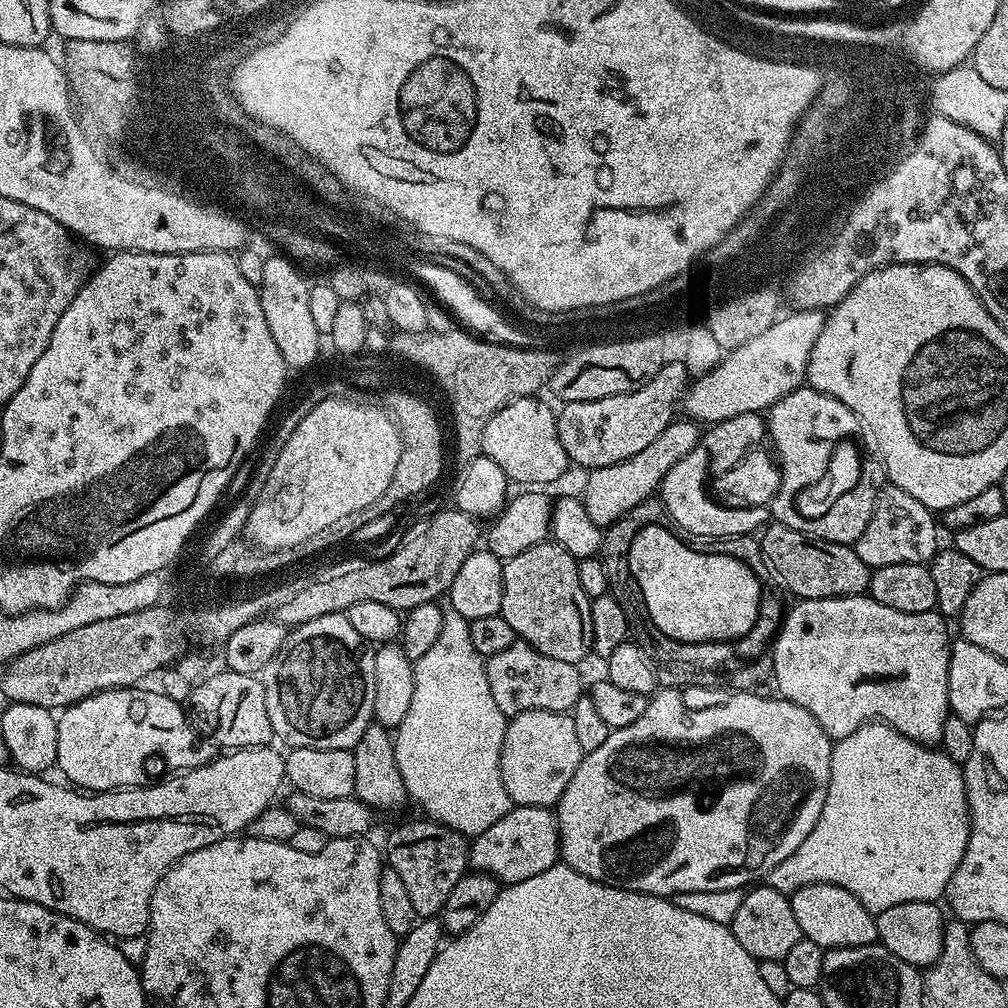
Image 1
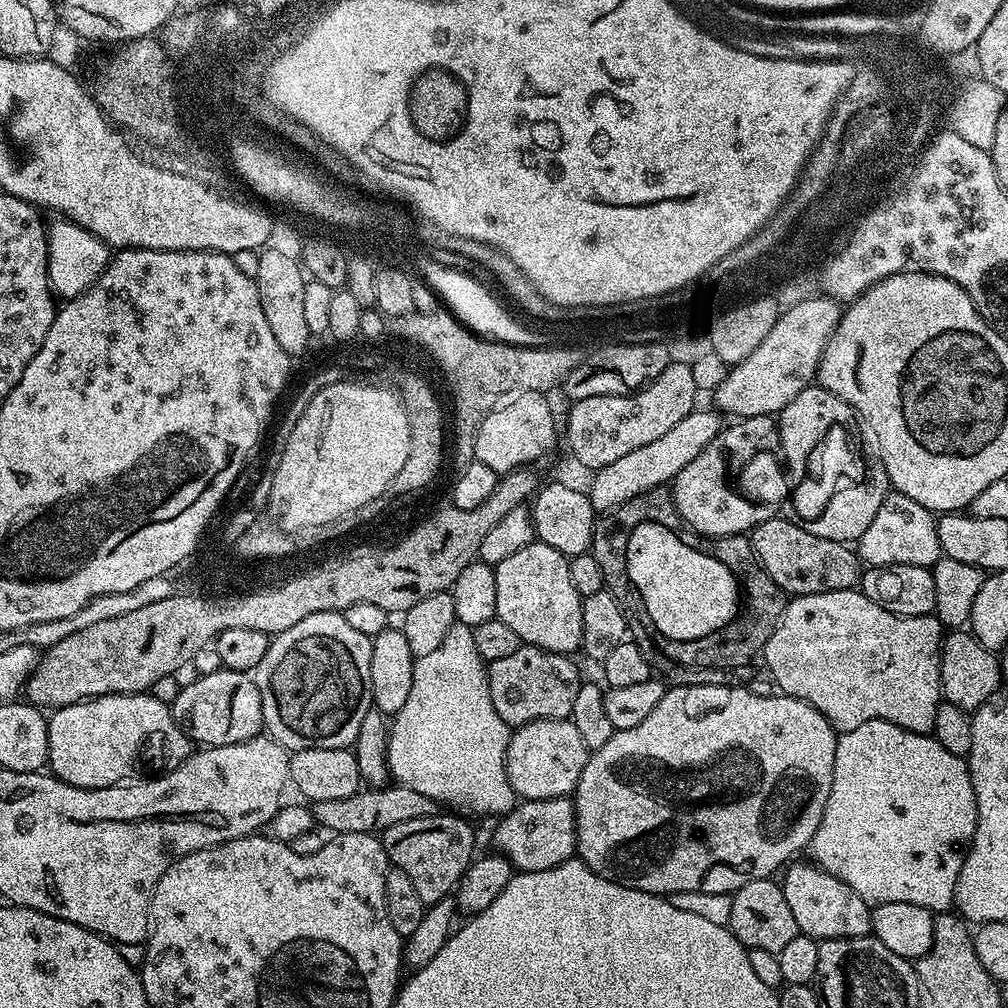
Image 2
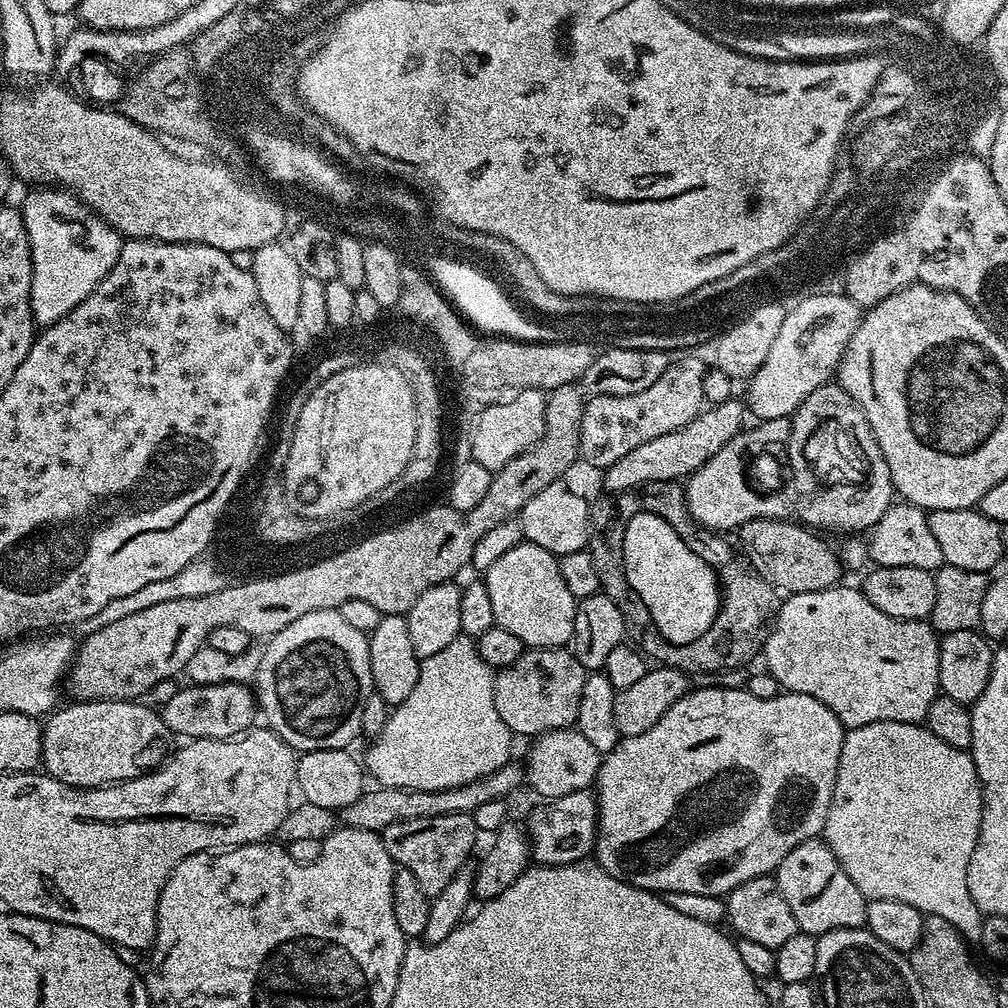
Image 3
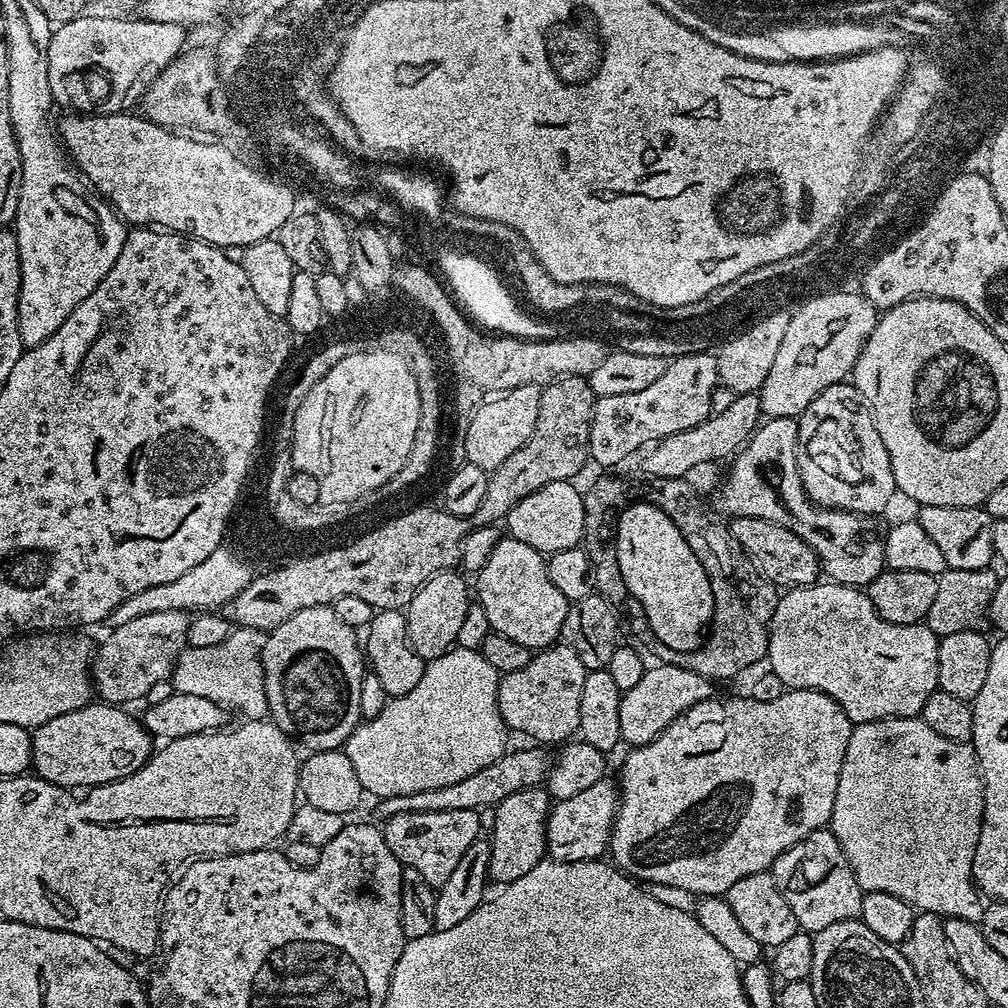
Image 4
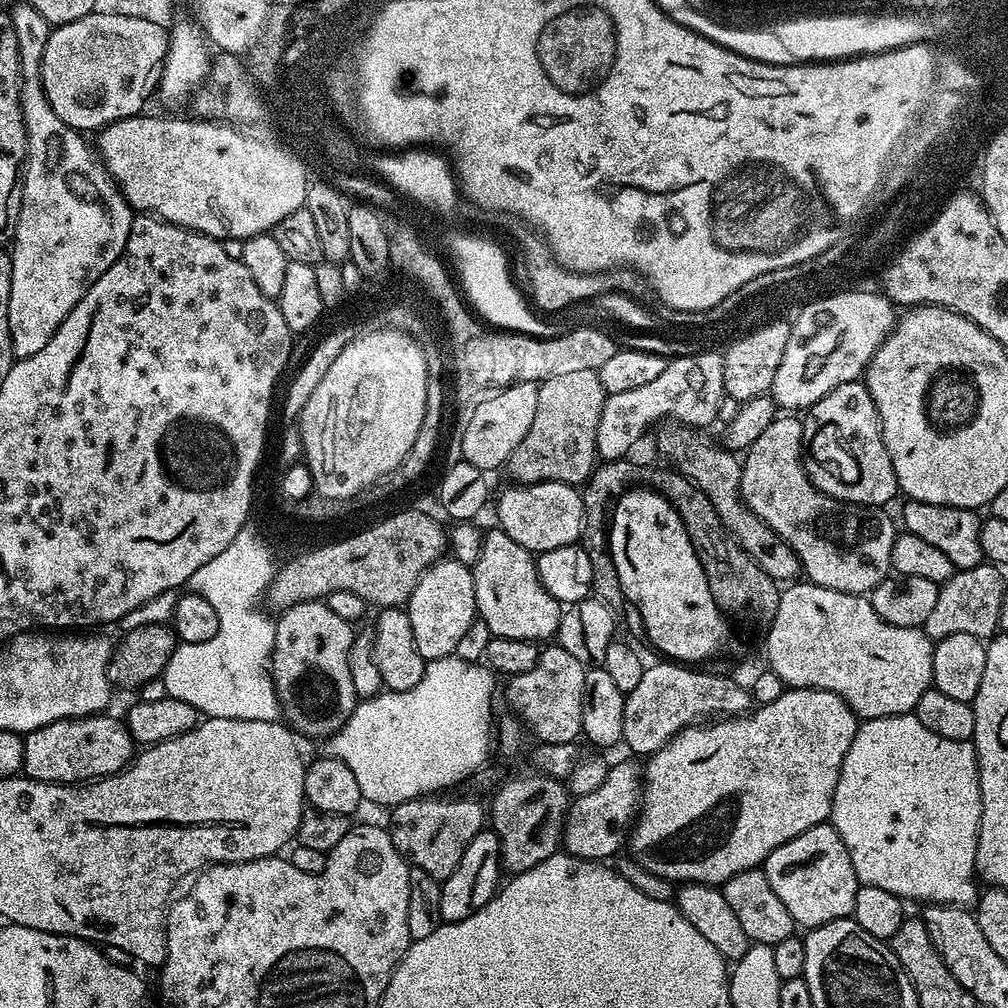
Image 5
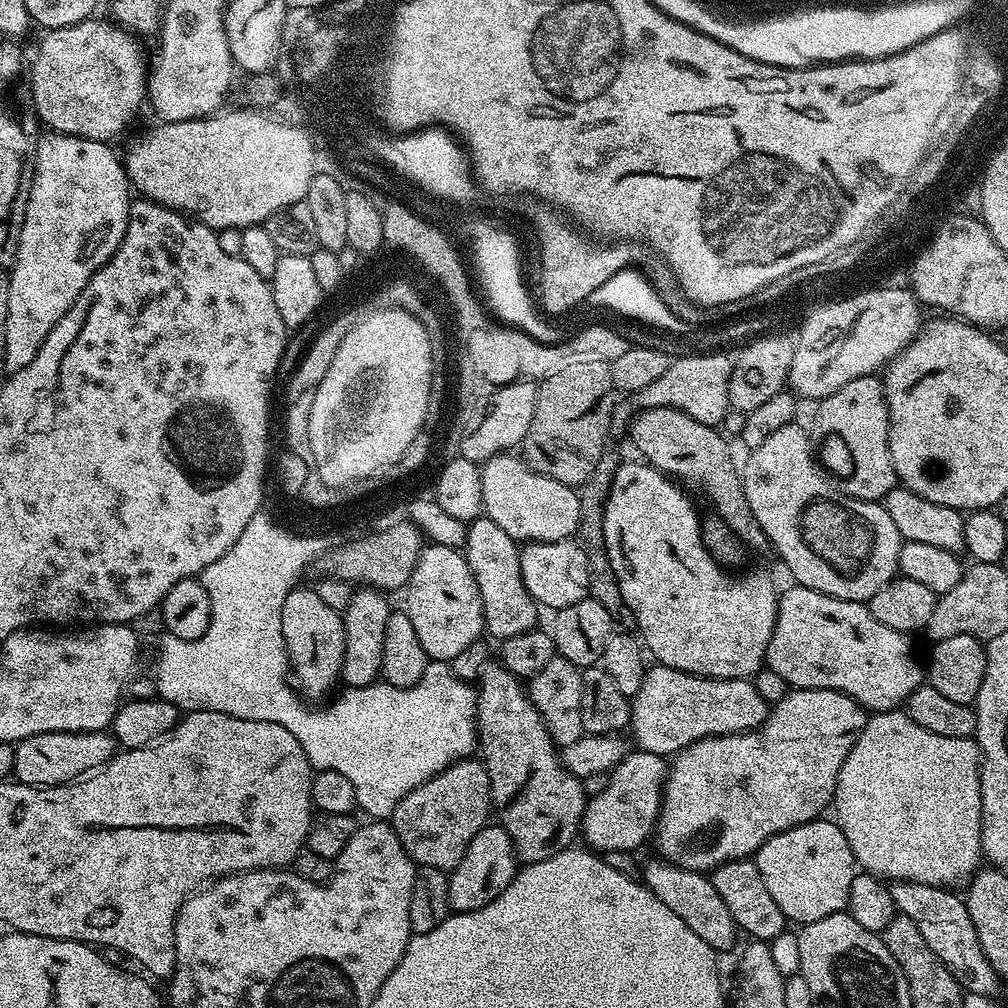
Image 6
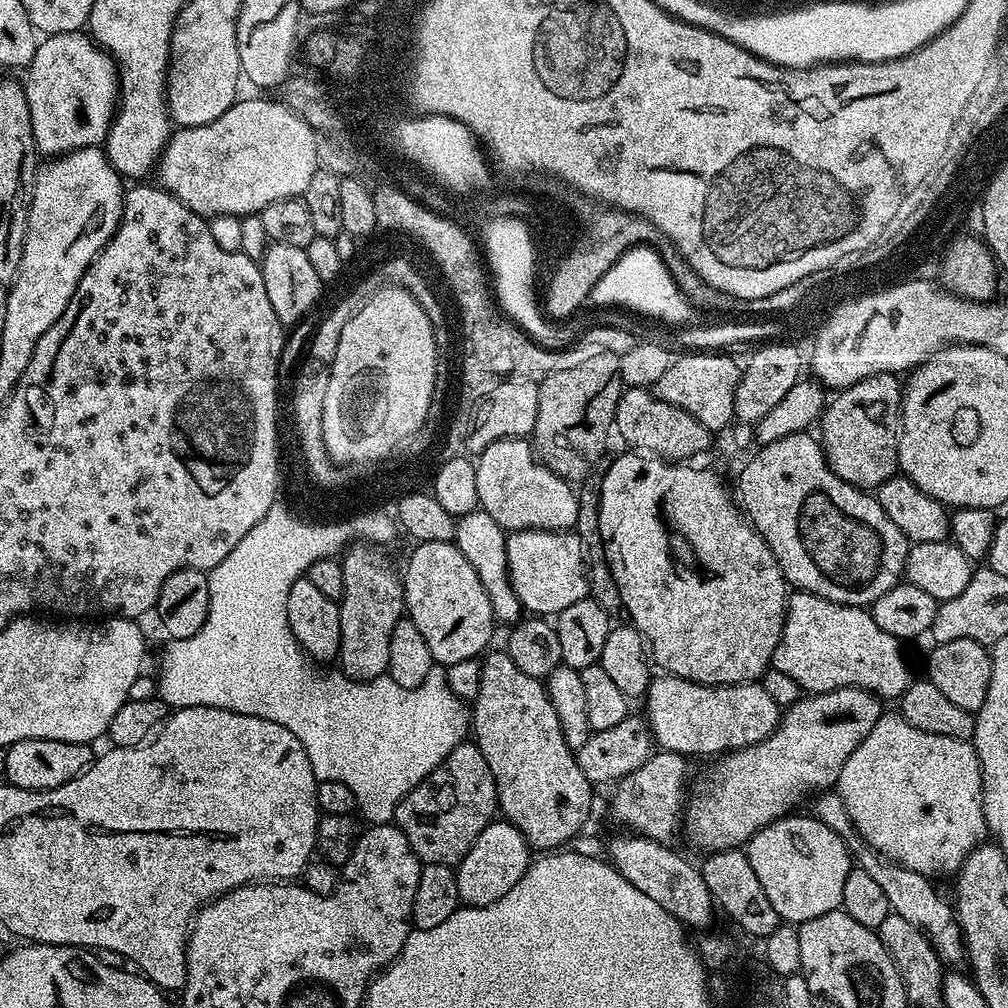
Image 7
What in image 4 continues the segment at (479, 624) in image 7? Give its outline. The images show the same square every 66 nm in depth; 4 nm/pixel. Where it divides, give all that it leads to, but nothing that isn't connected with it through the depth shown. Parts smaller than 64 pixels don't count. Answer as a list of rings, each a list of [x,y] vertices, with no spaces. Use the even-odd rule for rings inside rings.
[[[456,570],[434,574],[434,578],[423,584],[418,594],[414,594],[414,598],[408,603],[406,615],[410,646],[414,646],[414,650],[425,662],[438,658],[456,644],[458,630],[466,619],[466,610],[470,603],[470,584],[463,578],[465,579]]]

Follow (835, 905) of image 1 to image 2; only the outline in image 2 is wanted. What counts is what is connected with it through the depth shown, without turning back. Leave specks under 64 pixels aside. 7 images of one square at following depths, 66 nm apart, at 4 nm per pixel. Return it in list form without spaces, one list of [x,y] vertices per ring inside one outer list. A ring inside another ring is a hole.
[[[815,863],[787,865],[783,873],[782,887],[786,894],[786,903],[798,922],[801,933],[817,942],[834,938],[858,938],[866,936],[872,930],[872,908],[846,882],[834,874],[825,872]],[[788,872],[788,873],[787,873]]]

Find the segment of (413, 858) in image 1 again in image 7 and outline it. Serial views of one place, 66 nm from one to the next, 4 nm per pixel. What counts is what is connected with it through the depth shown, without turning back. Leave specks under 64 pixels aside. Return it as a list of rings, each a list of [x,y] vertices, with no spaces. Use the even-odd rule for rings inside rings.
[[[461,742],[454,750],[450,750],[450,754],[446,754],[446,758],[424,781],[414,786],[414,790],[410,790],[410,794],[398,802],[394,823],[402,830],[402,834],[406,834],[406,842],[410,842],[421,865],[455,866],[466,854],[466,850],[474,846],[474,838],[478,838],[478,834],[482,834],[482,830],[486,830],[486,826],[492,823],[497,812],[494,774],[490,774],[490,766],[486,758],[482,758],[482,750],[478,750],[474,742]]]

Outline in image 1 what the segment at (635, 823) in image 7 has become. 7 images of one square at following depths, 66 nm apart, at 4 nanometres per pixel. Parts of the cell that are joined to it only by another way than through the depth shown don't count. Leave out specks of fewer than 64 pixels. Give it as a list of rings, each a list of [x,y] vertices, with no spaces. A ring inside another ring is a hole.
[[[513,806],[490,830],[478,834],[471,841],[468,863],[477,872],[493,876],[501,885],[526,882],[542,870],[550,870],[560,860],[560,831],[552,808]]]

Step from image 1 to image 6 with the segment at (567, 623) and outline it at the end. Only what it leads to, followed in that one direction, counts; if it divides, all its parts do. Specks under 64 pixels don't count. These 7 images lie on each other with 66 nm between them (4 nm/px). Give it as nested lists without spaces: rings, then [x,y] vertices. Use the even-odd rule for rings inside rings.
[[[481,515],[467,525],[468,537],[464,540],[463,553],[472,573],[476,575],[478,590],[482,594],[484,626],[487,635],[495,638],[513,636],[537,627],[538,605],[526,590],[520,573],[520,548],[517,541],[502,530],[488,516]]]

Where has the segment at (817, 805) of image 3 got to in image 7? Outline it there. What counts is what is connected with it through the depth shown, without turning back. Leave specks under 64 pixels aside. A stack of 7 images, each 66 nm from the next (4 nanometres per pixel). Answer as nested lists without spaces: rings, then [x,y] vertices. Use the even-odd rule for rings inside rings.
[[[835,688],[829,692],[818,692],[815,694],[804,694],[799,697],[793,704],[783,709],[780,724],[773,732],[770,733],[762,742],[758,742],[754,746],[746,746],[739,748],[736,752],[725,752],[715,761],[716,764],[712,768],[712,773],[705,780],[700,780],[691,785],[690,791],[686,796],[686,803],[682,813],[682,836],[688,839],[696,848],[701,848],[701,853],[721,852],[722,850],[730,850],[731,848],[740,848],[747,845],[749,838],[758,830],[762,830],[770,822],[780,820],[784,816],[789,815],[808,795],[819,794],[835,789],[840,782],[842,774],[842,766],[846,766],[846,758],[850,758],[850,754],[854,754],[854,750],[858,750],[858,742],[862,742],[862,738],[866,738],[866,734],[870,734],[870,730],[874,730],[874,722],[878,722],[878,718],[882,715],[881,697],[867,692],[861,688]]]

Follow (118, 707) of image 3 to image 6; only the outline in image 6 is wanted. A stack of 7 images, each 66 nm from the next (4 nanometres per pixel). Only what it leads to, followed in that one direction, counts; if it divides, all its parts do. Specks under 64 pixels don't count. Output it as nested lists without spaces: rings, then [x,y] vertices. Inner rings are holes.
[[[107,731],[47,732],[34,734],[15,745],[12,776],[35,788],[53,788],[73,783],[101,768],[112,759],[118,745]]]

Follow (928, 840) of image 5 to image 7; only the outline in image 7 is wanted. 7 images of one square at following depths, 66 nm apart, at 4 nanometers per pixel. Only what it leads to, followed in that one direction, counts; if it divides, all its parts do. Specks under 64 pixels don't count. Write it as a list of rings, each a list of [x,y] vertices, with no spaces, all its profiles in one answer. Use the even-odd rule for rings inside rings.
[[[882,714],[874,730],[858,742],[858,750],[846,758],[838,791],[850,814],[856,833],[875,852],[929,878],[948,876],[960,871],[968,853],[985,839],[984,787],[976,748],[967,740],[926,734],[910,726],[899,714]]]

